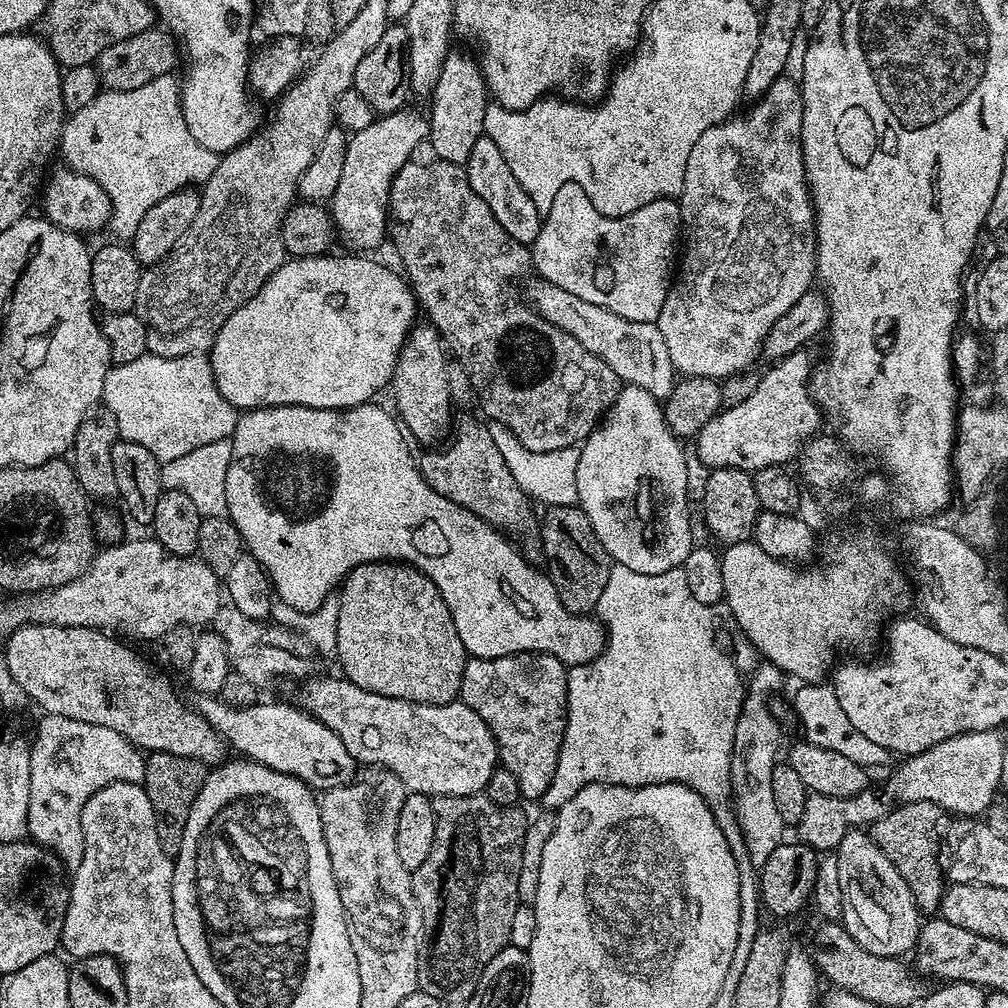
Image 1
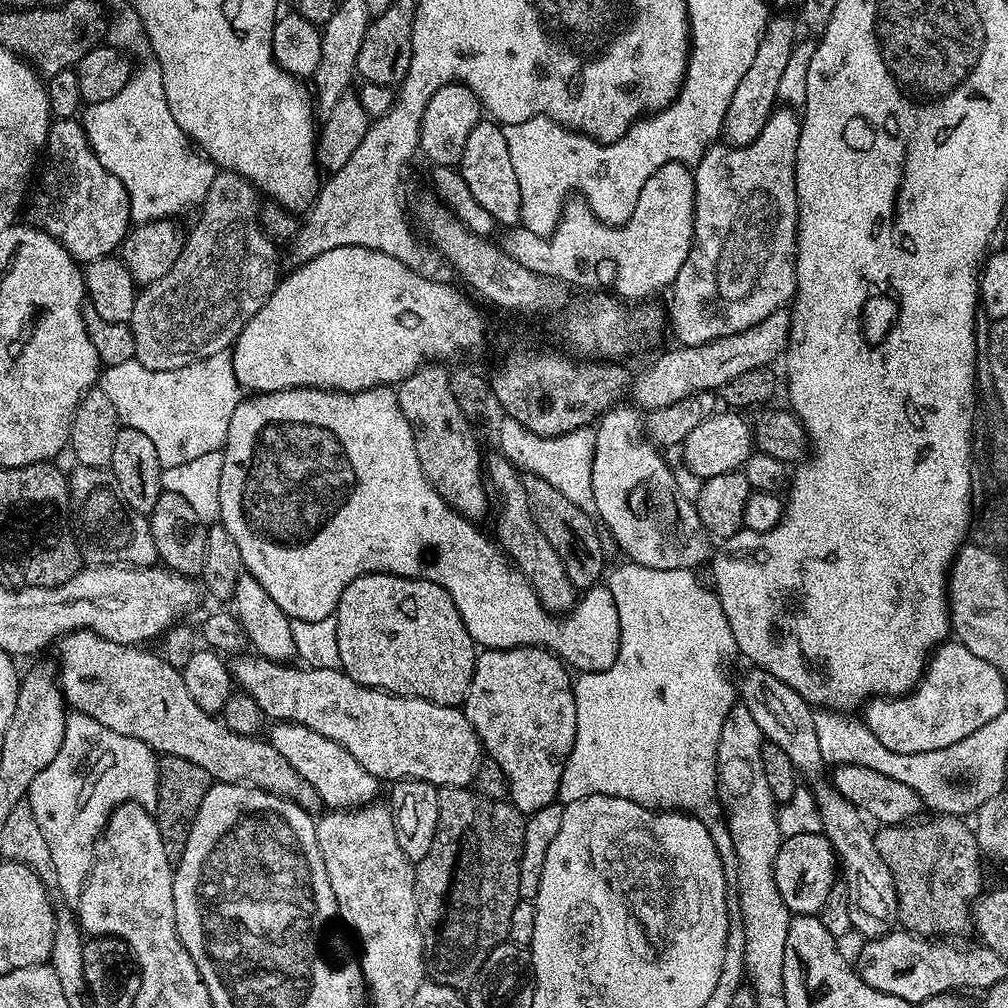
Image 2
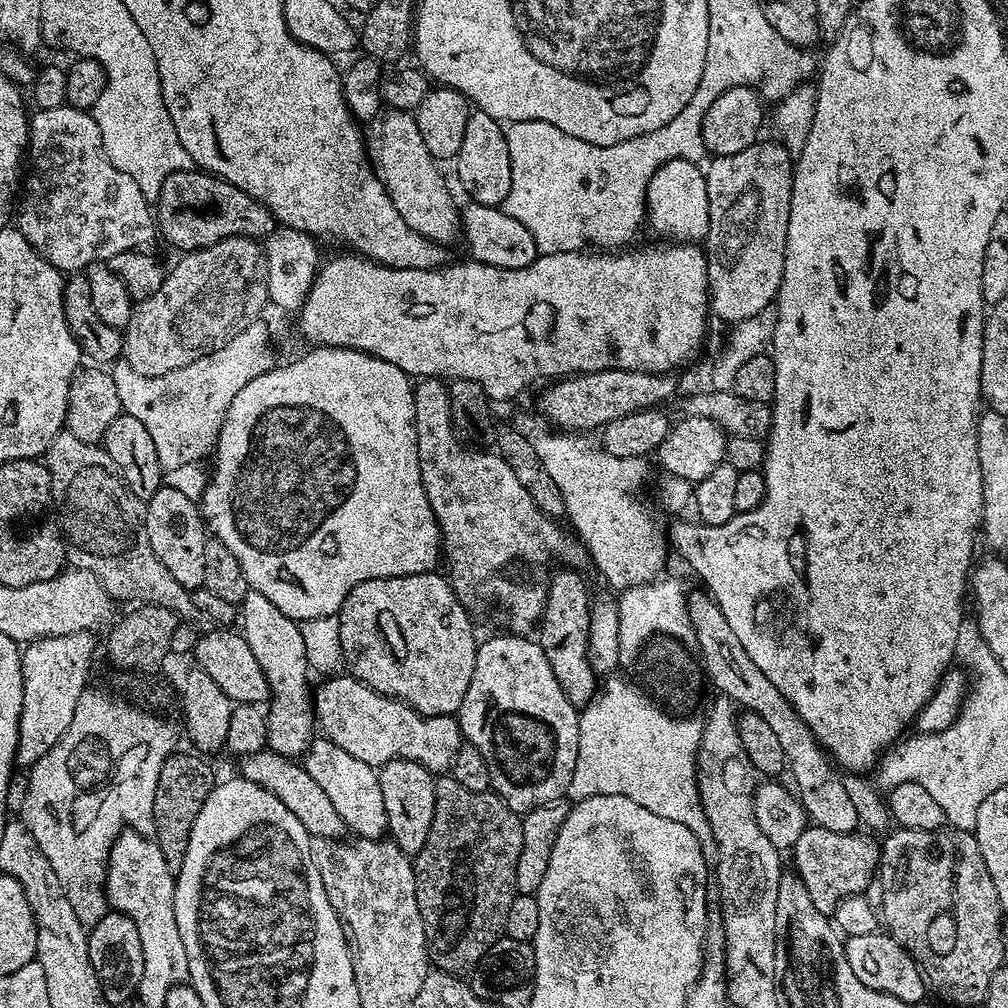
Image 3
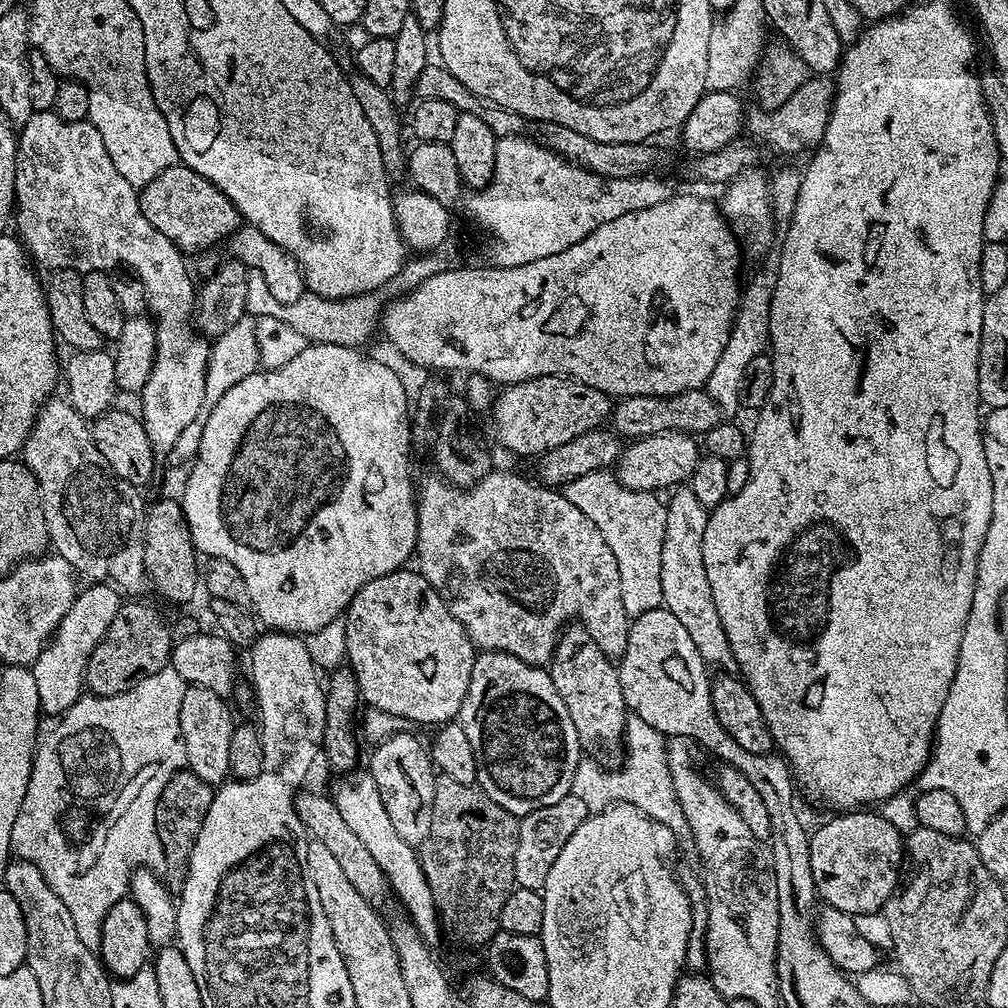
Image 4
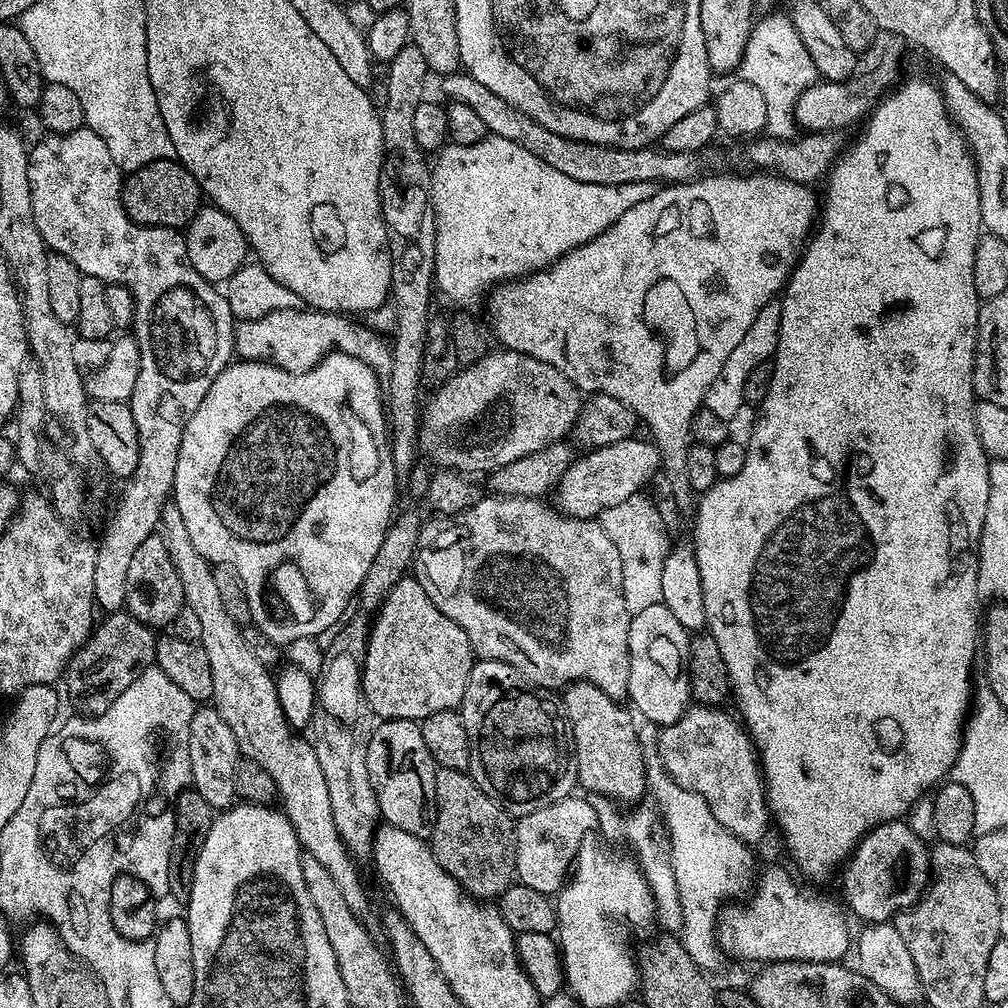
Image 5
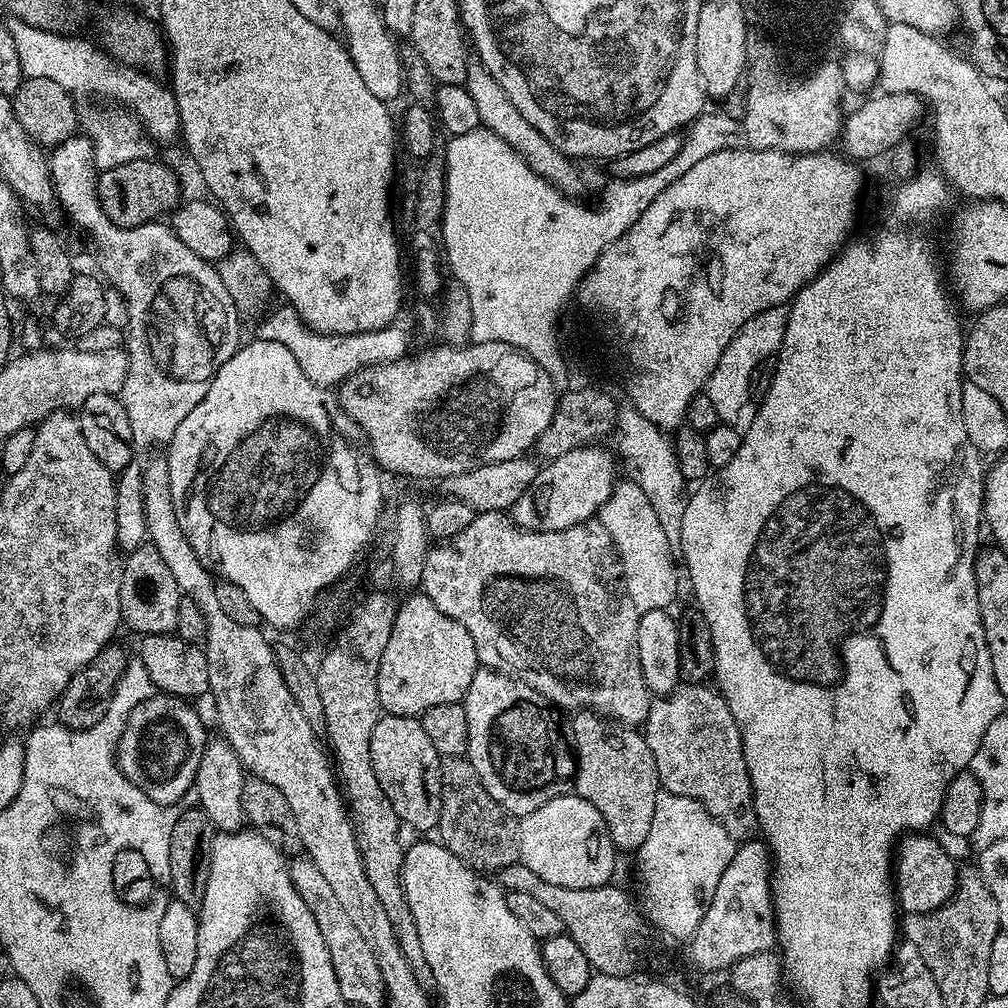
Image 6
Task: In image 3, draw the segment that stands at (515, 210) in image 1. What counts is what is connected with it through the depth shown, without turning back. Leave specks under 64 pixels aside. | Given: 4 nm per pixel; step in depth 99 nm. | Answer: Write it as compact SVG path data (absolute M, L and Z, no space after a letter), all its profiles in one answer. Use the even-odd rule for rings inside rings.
M469 111L462 150L458 150L454 167L471 203L488 207L503 205L504 199L510 194L510 146L505 125L485 112Z

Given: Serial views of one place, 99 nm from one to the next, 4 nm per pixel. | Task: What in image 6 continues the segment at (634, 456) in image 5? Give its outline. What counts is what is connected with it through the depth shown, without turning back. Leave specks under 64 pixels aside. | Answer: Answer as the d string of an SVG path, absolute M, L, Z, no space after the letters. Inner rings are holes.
M600 446L575 448L570 450L570 454L562 454L547 461L537 471L534 482L524 491L522 498L518 498L510 509L513 522L526 530L549 532L566 530L593 519L618 483L617 457L596 447Z

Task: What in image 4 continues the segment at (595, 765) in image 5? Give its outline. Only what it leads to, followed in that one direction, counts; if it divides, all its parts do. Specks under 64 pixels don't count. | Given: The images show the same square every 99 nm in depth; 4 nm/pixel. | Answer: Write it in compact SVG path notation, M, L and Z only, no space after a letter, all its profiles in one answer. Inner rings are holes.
M572 622L561 631L556 650L550 661L554 690L566 702L574 730L578 730L578 742L585 757L601 766L608 766L616 755L625 751L624 730L628 726L629 711L623 700L622 683L617 665L600 649L598 642L579 622Z

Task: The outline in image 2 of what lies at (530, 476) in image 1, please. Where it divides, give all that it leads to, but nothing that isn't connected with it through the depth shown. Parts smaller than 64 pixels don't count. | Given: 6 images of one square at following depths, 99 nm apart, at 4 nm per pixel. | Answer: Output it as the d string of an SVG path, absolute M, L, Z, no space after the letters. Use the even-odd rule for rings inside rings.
M507 418L501 421L500 429L496 432L497 438L500 439L499 451L511 464L527 475L550 482L554 490L566 494L566 498L574 500L579 508L588 510L593 507L592 463L596 434L591 427L570 430L561 436L535 436L522 422Z

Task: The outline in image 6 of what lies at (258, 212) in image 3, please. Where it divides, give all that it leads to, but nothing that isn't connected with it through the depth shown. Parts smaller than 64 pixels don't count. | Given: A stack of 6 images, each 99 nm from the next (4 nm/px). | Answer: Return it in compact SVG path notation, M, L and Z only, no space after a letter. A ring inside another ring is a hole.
M157 158L122 162L113 168L103 169L96 177L96 193L106 218L123 228L137 228L151 224L176 211L181 203L181 177L171 163L163 164Z

